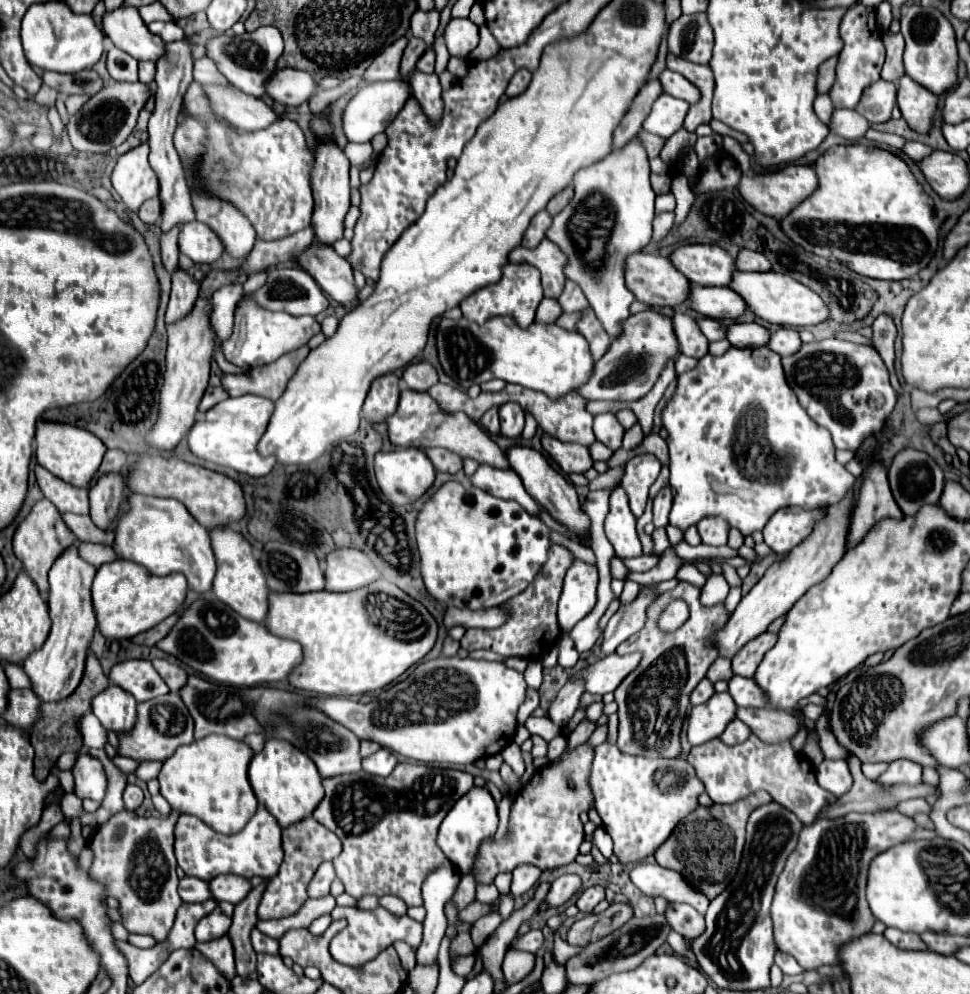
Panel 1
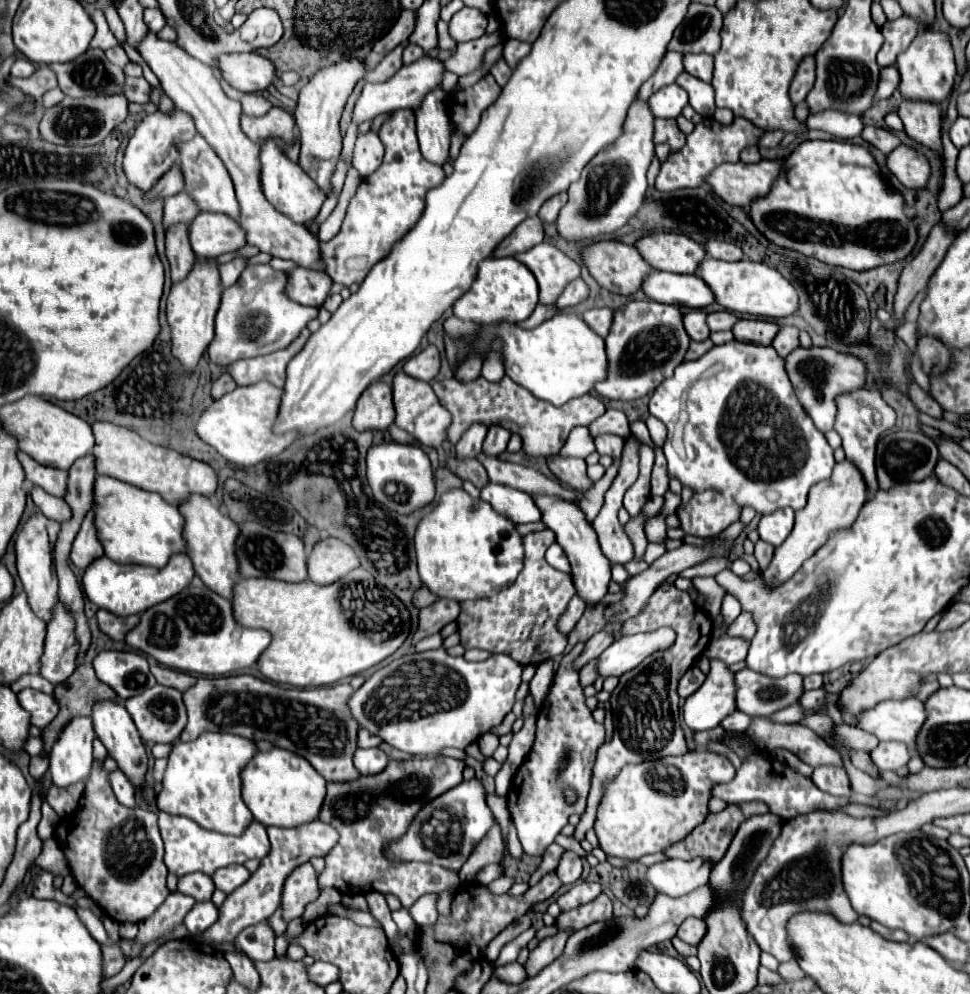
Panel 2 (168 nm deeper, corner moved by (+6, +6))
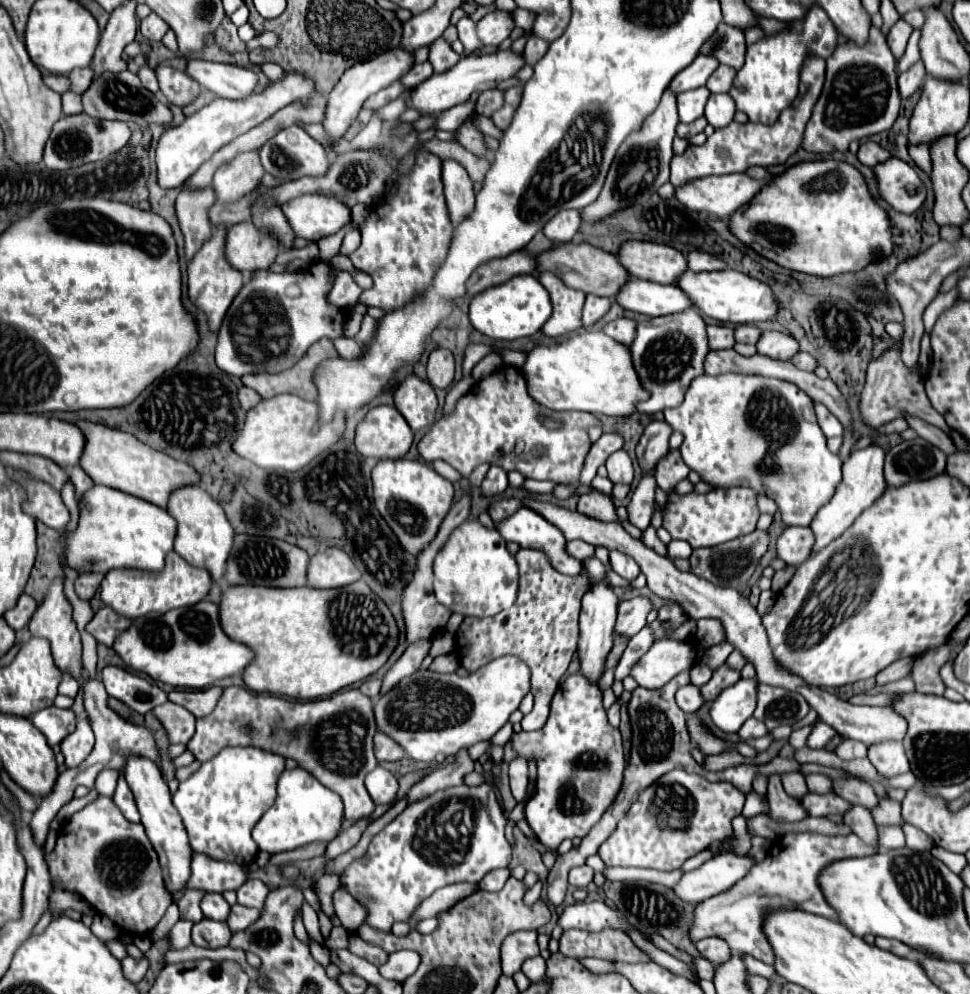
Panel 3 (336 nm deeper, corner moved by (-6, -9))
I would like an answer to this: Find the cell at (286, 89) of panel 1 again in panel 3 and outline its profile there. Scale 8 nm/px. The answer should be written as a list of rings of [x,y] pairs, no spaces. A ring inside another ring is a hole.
[[[191,59],[187,73],[201,87],[225,99],[247,99],[259,83],[257,73],[253,73],[251,69],[229,63],[213,63],[205,59]]]

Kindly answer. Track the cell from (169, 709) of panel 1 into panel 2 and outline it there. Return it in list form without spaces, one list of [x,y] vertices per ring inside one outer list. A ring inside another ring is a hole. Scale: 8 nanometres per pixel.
[[[153,686],[125,702],[143,742],[175,742],[187,724],[181,692],[167,686]]]

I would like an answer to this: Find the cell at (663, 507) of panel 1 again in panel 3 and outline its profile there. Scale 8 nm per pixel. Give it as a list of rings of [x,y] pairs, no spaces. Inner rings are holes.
[[[669,451],[669,455],[665,455],[655,467],[657,483],[665,493],[671,493],[679,481],[687,479],[687,475],[689,467],[683,463],[679,451]]]

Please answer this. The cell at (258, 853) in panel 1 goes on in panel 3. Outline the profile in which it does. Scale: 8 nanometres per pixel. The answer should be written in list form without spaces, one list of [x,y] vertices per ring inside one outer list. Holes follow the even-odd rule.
[[[193,853],[191,877],[179,891],[173,893],[173,899],[179,901],[189,889],[215,891],[215,893],[239,889],[247,881],[247,877],[249,877],[249,867],[245,863],[219,861],[205,853]]]

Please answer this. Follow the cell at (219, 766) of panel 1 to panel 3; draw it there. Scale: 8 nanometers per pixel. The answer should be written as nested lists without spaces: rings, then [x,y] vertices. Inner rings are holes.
[[[225,747],[213,759],[205,761],[187,781],[179,783],[173,805],[179,809],[193,851],[237,863],[255,861],[259,847],[251,839],[251,831],[275,801],[275,785],[283,769],[285,759],[281,755],[259,751],[257,747]]]

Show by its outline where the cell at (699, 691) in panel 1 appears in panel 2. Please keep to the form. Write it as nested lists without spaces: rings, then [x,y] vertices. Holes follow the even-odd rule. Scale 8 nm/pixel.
[[[691,666],[691,668],[681,676],[681,680],[679,680],[679,688],[677,688],[679,696],[681,696],[681,698],[691,696],[691,694],[703,684],[703,680],[705,680],[705,674],[703,674],[697,666]]]

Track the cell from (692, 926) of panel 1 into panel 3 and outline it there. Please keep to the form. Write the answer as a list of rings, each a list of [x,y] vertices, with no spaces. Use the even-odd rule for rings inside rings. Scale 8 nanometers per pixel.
[[[705,937],[701,941],[695,943],[697,951],[701,953],[701,957],[709,959],[713,965],[719,965],[719,963],[725,963],[731,955],[731,949],[727,947],[727,943],[723,943],[723,939],[719,937]]]

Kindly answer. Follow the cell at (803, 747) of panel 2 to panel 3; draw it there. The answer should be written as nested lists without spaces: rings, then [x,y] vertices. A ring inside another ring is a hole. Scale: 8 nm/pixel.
[[[841,777],[841,779],[833,779],[833,791],[843,797],[849,803],[861,803],[865,807],[875,807],[875,791],[869,783],[855,779],[855,777]]]

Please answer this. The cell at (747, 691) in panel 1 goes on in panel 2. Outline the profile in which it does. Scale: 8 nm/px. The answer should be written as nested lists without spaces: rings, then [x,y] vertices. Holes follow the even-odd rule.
[[[749,668],[735,674],[737,680],[737,708],[751,718],[767,718],[797,702],[803,694],[803,676],[791,674],[783,678],[769,678]]]

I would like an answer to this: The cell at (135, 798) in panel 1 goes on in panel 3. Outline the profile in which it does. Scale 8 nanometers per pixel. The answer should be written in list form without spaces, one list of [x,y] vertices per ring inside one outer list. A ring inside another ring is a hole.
[[[121,771],[121,777],[119,777],[119,783],[117,783],[117,789],[115,789],[115,795],[113,795],[113,801],[115,805],[121,809],[121,813],[125,815],[125,819],[137,823],[139,821],[139,811],[135,807],[135,799],[131,795],[131,789],[127,787],[127,781],[123,777],[123,771]]]

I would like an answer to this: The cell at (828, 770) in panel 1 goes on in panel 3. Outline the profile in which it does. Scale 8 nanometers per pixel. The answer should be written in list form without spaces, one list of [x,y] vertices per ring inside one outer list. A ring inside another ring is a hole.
[[[851,805],[851,809],[845,813],[843,819],[849,827],[853,827],[853,833],[857,833],[861,839],[867,839],[869,843],[877,845],[877,829],[875,821],[871,817],[871,811],[863,805]]]

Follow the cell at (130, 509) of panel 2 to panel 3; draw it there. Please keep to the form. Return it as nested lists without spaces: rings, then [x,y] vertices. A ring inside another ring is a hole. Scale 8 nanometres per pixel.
[[[95,485],[87,491],[81,503],[79,527],[67,537],[67,563],[69,567],[83,571],[107,573],[111,569],[141,569],[141,571],[163,571],[167,555],[173,551],[177,535],[177,521],[139,497],[121,493],[111,487]]]

